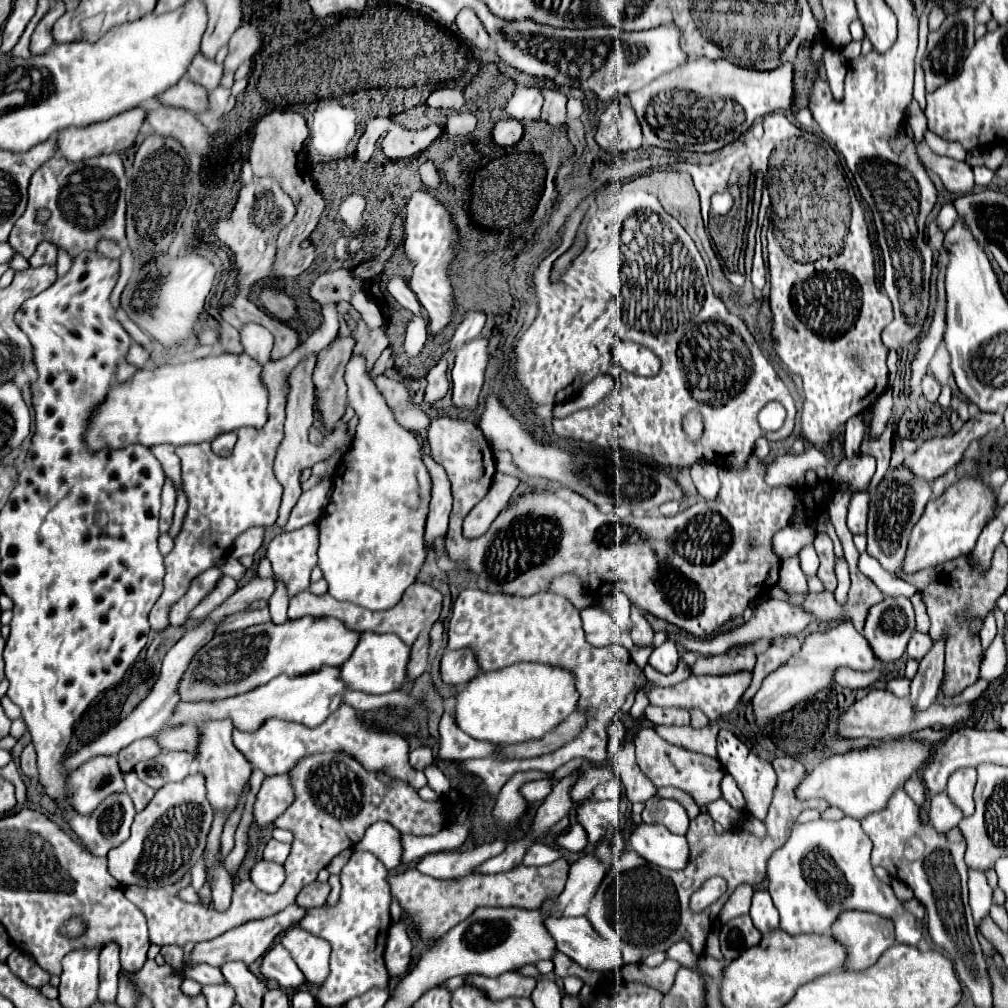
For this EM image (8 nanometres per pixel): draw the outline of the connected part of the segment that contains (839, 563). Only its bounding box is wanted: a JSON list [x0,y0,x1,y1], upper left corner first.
[835,558,849,602]

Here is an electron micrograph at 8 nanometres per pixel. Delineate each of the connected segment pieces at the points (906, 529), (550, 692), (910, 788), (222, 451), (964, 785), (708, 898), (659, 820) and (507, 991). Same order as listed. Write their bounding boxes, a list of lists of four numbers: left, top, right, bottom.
[[866,466,931,572],[453,662,577,744],[903,778,927,804],[211,432,237,458],[947,768,977,816],[691,876,727,912],[643,796,689,834],[465,970,537,1002]]

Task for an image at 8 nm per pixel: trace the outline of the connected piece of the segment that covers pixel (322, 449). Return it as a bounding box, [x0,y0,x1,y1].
[275,358,351,528]

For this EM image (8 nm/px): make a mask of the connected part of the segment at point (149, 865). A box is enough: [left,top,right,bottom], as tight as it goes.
[109,772,213,886]

